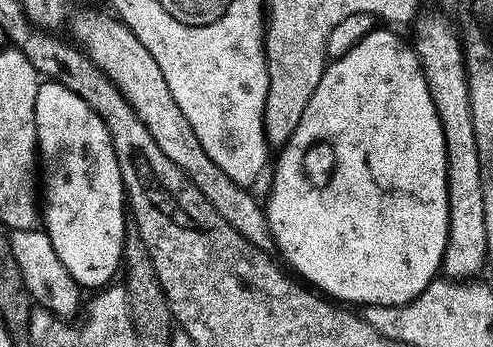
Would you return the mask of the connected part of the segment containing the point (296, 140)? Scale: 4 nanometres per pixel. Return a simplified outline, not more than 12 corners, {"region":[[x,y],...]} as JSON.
{"region":[[413,45],[323,69],[264,209],[315,291],[403,306],[448,240]]}

